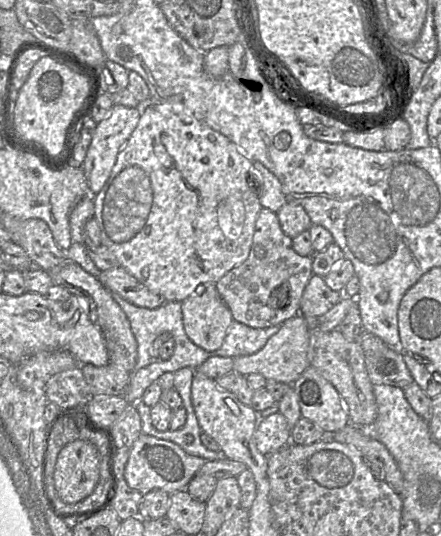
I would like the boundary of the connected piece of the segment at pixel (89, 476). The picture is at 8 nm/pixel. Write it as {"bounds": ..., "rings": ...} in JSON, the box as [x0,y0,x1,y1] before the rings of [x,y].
{"bounds":[54,440,100,505],"rings":[[[75,440],[66,444],[57,457],[54,482],[57,490],[56,498],[62,503],[71,505],[84,499],[93,490],[99,479],[100,453],[96,446],[86,440]]]}

